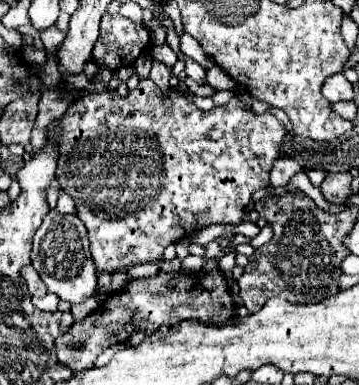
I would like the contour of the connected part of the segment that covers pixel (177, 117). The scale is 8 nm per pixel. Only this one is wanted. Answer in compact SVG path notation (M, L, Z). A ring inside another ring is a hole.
M145 77L145 79L141 79L141 81L139 81L139 87L137 87L137 89L133 89L133 91L129 91L129 93L127 93L127 95L125 95L125 97L121 97L121 95L119 95L119 93L117 93L117 91L113 91L113 89L105 89L105 91L101 91L101 93L93 93L93 91L85 91L85 93L83 93L83 95L81 95L81 97L79 97L79 99L75 99L75 103L71 103L71 107L69 107L69 109L67 109L67 111L65 111L65 115L63 115L63 117L59 117L59 119L53 119L53 121L51 121L51 123L49 123L49 127L47 127L47 137L51 137L51 141L53 141L53 143L55 143L55 147L57 147L57 151L59 151L59 157L57 157L57 171L55 171L55 177L57 177L57 181L59 181L59 185L61 185L61 189L63 189L63 191L65 191L65 193L69 193L69 195L71 195L71 197L73 197L73 199L75 199L75 215L77 215L77 217L79 217L79 219L81 219L81 221L83 221L83 223L85 223L85 227L87 227L87 237L89 237L89 243L91 243L91 257L93 257L93 263L95 263L95 269L97 269L97 271L119 271L119 269L125 269L125 267L133 267L133 265L139 265L139 263L149 263L149 261L153 261L153 263L159 263L159 261L161 261L161 257L163 257L163 251L165 251L165 247L167 247L167 245L171 245L171 243L177 243L177 241L181 241L181 239L185 239L185 237L189 237L189 235L193 235L193 233L197 233L197 231L201 231L201 229L205 229L205 227L209 227L209 225L213 225L213 223L229 223L229 225L237 225L237 223L241 223L241 221L243 221L243 217L245 217L245 213L247 213L247 205L249 205L249 203L251 203L251 197L253 197L253 193L255 193L255 191L259 191L259 189L269 189L269 185L271 185L271 181L269 181L269 173L271 173L271 167L273 167L273 163L275 163L275 161L277 161L277 159L279 159L279 155L281 155L281 143L283 143L283 137L285 137L285 133L287 133L287 129L285 129L285 125L283 125L283 123L281 123L281 121L279 121L279 119L277 119L277 117L275 117L275 115L273 115L273 113L269 113L269 111L265 111L265 113L261 113L261 115L257 115L257 113L255 113L255 111L253 111L253 109L249 109L249 107L247 107L247 105L245 105L245 103L243 103L243 101L241 101L241 99L239 99L239 97L233 97L233 99L231 99L231 101L229 101L229 105L225 105L225 107L215 107L215 109L211 109L211 111L201 111L201 109L197 109L197 107L195 107L195 105L193 105L193 103L191 103L191 101L189 101L189 99L187 99L187 97L185 97L185 95L183 95L183 91L181 91L181 89L173 89L173 87L169 87L169 91L167 91L167 93L163 93L163 91L161 91L161 89L159 89L159 87L157 87L157 85L155 85L155 83L153 83L153 81L151 81L151 79L149 79L149 77ZM57 123L59 123L59 125L61 125L61 133L59 133L59 135L53 135L53 137L51 137L51 135L49 135L49 133L51 133L51 129L53 129L53 127L55 127L55 125L57 125Z

